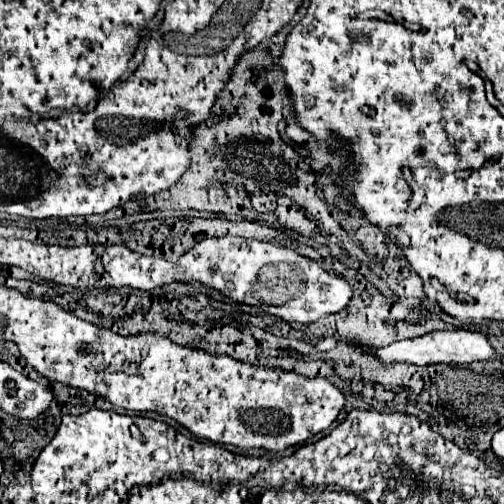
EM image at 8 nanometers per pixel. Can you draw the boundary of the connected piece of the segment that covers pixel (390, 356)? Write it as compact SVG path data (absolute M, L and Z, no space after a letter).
M443 330L443 332L431 332L419 338L411 340L399 340L385 348L379 348L373 352L373 356L385 364L397 364L407 362L415 366L427 366L427 364L471 364L479 360L493 358L495 350L485 334L479 332L467 332L467 330Z

